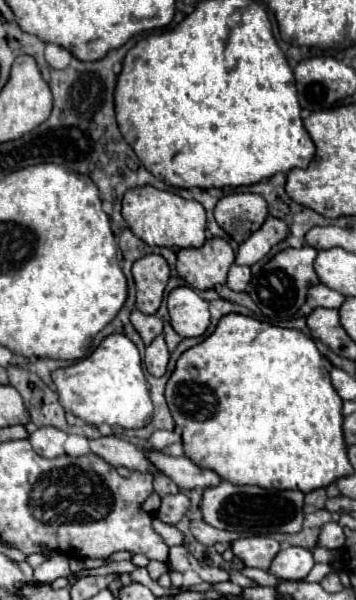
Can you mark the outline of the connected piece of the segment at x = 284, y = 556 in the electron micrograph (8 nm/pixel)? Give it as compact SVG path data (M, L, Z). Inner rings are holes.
M286 547L274 557L270 573L280 579L304 579L312 567L314 567L314 557L308 549Z

